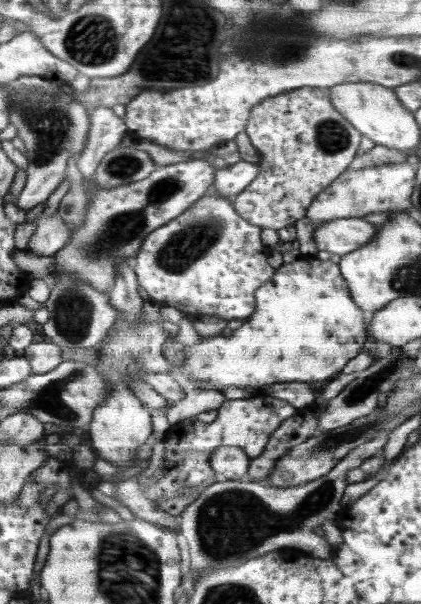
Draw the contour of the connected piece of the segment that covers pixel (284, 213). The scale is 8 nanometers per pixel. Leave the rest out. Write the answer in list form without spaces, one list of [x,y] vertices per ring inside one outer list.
[[[300,87],[263,101],[251,113],[246,133],[261,156],[259,173],[241,193],[232,198],[232,206],[247,222],[277,230],[294,226],[306,216],[311,202],[348,169],[361,141],[361,132],[334,108],[329,94],[316,87]]]

